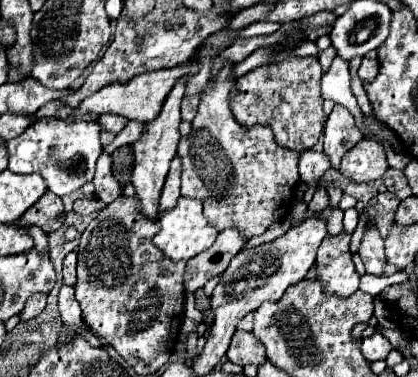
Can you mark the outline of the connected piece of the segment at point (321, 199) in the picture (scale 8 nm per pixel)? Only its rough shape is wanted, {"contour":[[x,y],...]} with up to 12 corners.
{"contour":[[323,186],[315,190],[309,210],[321,212],[329,206]]}

